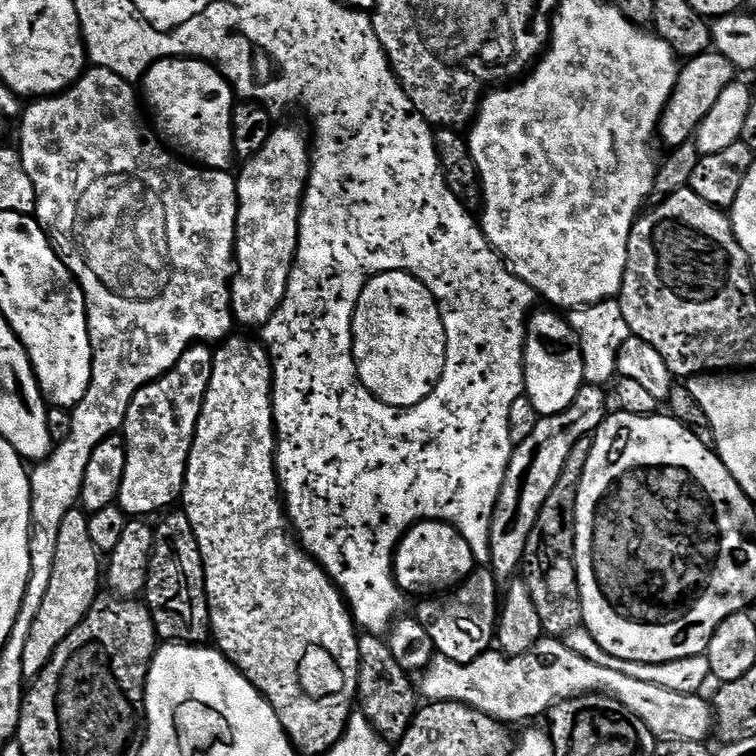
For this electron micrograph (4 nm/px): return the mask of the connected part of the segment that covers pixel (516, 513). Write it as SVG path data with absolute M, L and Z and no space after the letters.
M586 382L580 387L570 406L566 406L566 410L541 416L530 438L513 447L510 466L506 470L498 502L494 506L494 518L490 522L490 546L486 550L489 560L487 563L497 581L511 581L521 571L526 542L530 542L530 530L534 530L538 514L542 506L546 506L546 498L550 498L550 490L558 486L558 478L562 478L562 470L566 466L566 458L570 458L570 450L578 446L578 442L595 434L608 415L608 392L599 384Z

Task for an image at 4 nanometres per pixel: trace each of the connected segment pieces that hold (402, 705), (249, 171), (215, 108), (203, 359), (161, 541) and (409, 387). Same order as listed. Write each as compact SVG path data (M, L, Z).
M363 633L359 638L359 678L356 679L357 701L361 715L371 722L372 728L385 740L395 742L405 736L406 730L412 724L419 707L418 692L415 683L409 678L411 676L407 669L398 665L390 650L387 641L383 637Z
M273 127L266 146L256 156L243 161L244 169L236 176L238 190L238 222L236 223L236 270L232 274L232 319L237 325L263 329L266 322L278 310L286 294L292 263L296 261L298 238L300 237L300 211L308 175L312 169L310 140L296 128Z
M191 58L159 60L144 76L142 87L142 100L155 131L177 153L205 168L233 167L232 160L237 159L232 133L234 93L216 65Z
M207 344L192 345L165 376L134 394L122 429L126 474L122 474L118 501L120 509L130 518L152 518L148 516L171 509L175 505L172 503L183 497L194 430L210 386L212 354L213 349Z
M183 510L169 511L164 518L165 520L160 525L157 523L154 528L156 545L152 548L152 561L148 567L148 585L144 587L143 595L146 597L148 609L152 612L156 635L161 641L169 644L199 644L204 646L210 640L210 625L208 623L208 599L204 585L202 554L198 550L198 542L194 538L190 518L186 518Z
M396 270L396 274L388 274L374 280L366 288L360 300L360 308L356 314L356 330L354 330L354 348L356 348L358 366L368 388L376 392L382 400L390 402L394 410L406 410L406 412L416 410L438 392L444 380L448 358L444 358L444 334L436 308L438 306L432 304L428 290L422 284L418 284L412 276L400 270Z

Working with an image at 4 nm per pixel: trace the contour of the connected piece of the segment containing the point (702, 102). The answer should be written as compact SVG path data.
M714 50L691 57L681 67L676 88L672 91L672 97L664 111L664 117L660 120L659 139L665 140L669 149L689 143L695 137L696 127L700 125L702 118L706 118L706 114L710 114L714 102L718 102L722 90L726 90L726 86L733 84L737 76L737 68L727 58L722 58L722 54L718 54Z

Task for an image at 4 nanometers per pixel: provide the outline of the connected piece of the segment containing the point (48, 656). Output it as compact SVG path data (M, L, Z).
M77 506L66 514L58 533L58 551L54 553L54 571L50 577L50 587L46 589L46 598L42 598L42 606L38 610L38 618L34 618L34 626L30 626L30 638L26 638L26 647L22 649L22 674L25 681L31 682L42 674L42 670L54 658L54 650L66 642L68 635L86 618L90 606L94 606L96 597L102 592L102 556L96 551L94 542L90 542L89 513Z

